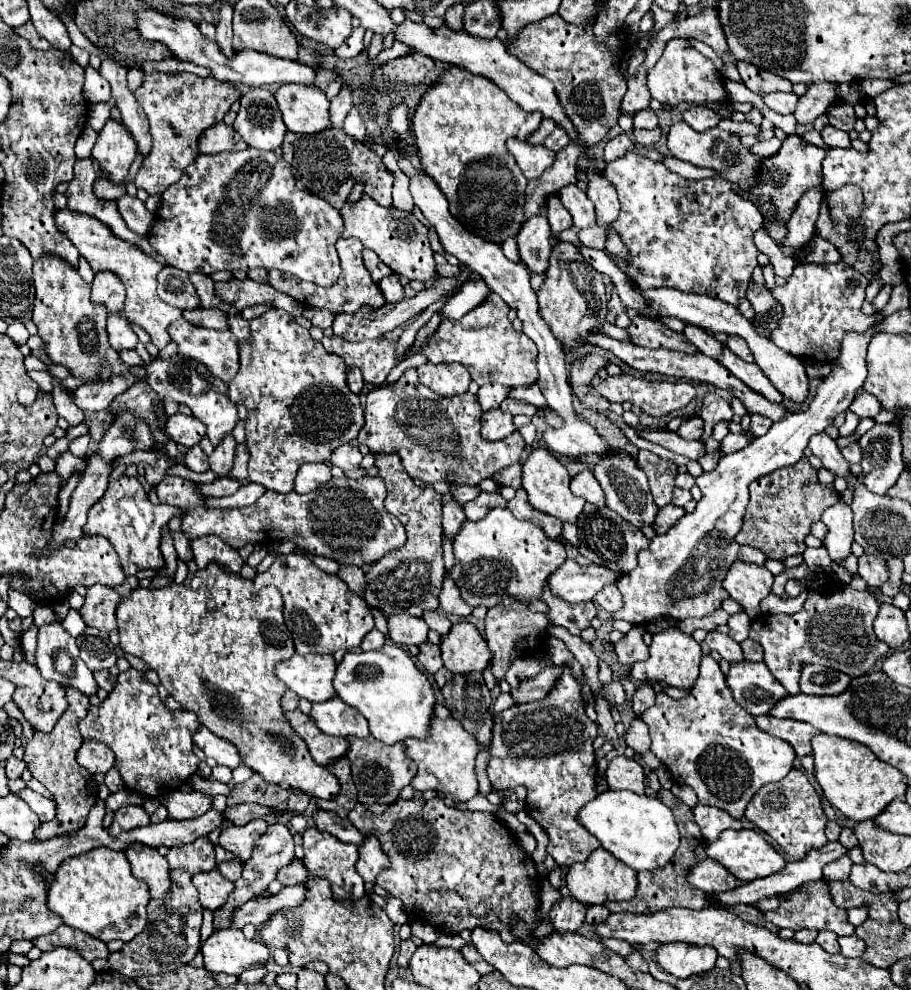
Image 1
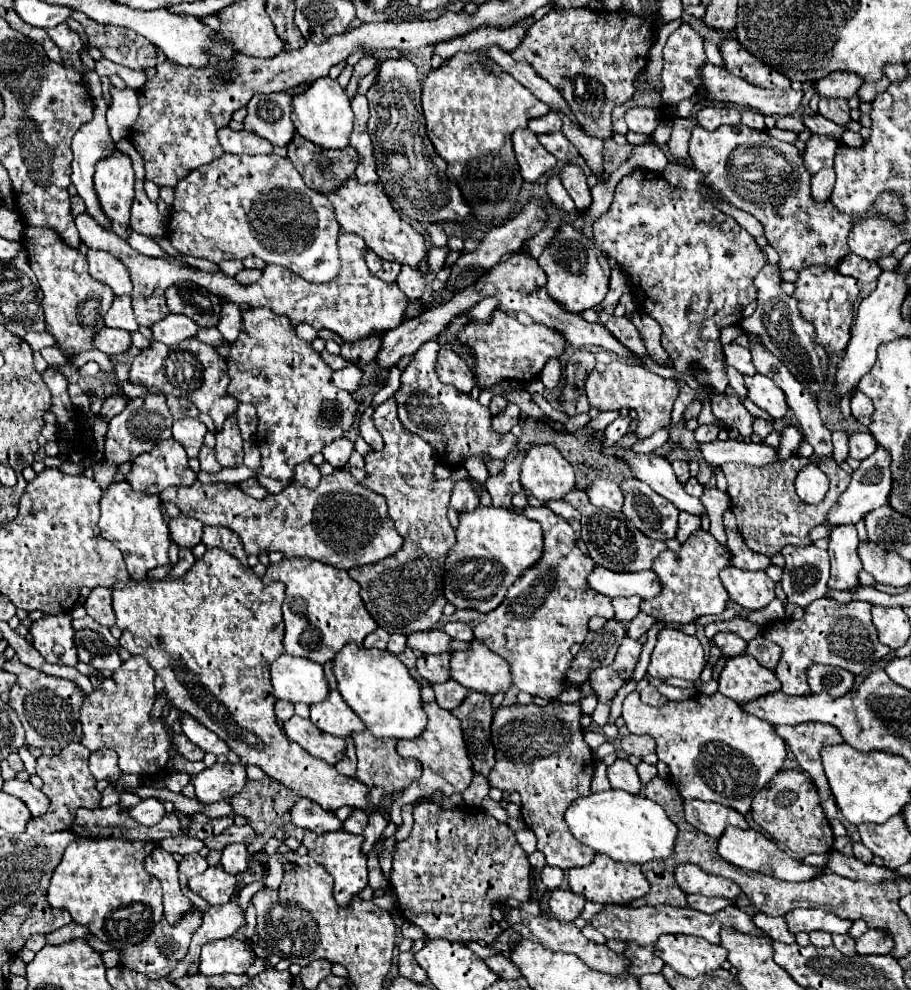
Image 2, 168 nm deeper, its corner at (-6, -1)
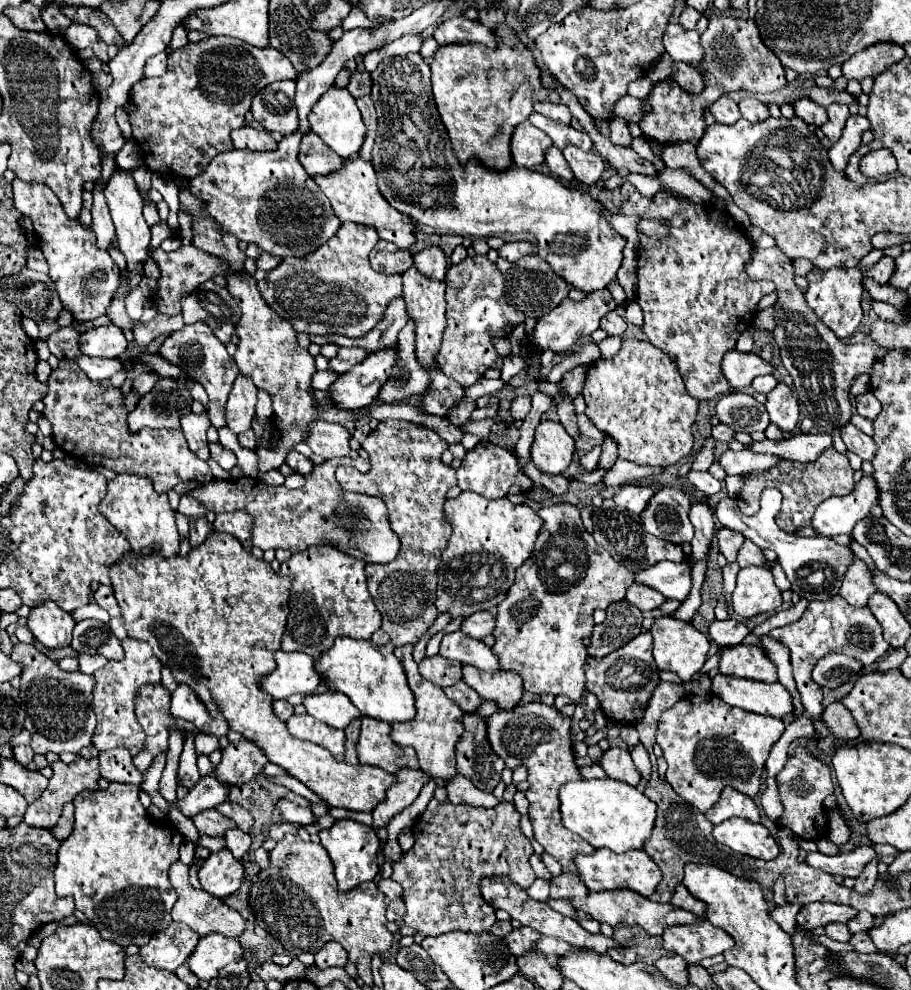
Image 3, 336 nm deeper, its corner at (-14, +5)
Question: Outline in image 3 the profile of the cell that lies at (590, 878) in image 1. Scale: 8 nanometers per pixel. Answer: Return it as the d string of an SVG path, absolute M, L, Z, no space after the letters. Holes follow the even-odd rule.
M596 849L592 855L578 855L574 863L578 867L580 879L594 893L614 891L614 889L624 887L624 889L632 889L632 891L648 897L654 893L656 885L662 879L658 865L644 851L636 851L636 849L632 849L630 853L612 853L610 849Z

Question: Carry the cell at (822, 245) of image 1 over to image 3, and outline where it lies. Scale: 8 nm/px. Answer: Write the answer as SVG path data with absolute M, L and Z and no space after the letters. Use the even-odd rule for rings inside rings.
M882 257L876 265L870 265L864 269L864 275L870 277L872 281L884 285L888 281L888 277L892 275L892 269L894 269L894 259L892 257Z

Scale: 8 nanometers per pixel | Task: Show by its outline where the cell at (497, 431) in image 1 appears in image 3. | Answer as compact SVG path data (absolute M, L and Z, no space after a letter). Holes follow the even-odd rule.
M520 395L520 397L516 397L514 401L512 401L512 405L510 405L510 415L512 415L512 419L514 421L522 421L526 415L528 415L528 411L530 411L530 397L528 395Z

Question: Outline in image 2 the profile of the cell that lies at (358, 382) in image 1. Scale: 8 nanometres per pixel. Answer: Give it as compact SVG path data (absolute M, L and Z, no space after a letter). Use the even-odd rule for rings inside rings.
M348 365L348 367L332 373L332 383L336 383L336 387L340 387L340 389L344 389L348 393L354 393L358 389L358 385L360 385L360 377L362 377L360 367Z

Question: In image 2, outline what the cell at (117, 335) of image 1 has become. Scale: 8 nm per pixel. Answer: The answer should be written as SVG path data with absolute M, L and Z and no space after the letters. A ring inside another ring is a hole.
M104 327L102 331L96 333L96 339L92 341L96 343L94 349L106 353L106 355L122 355L122 353L128 353L130 349L130 333L128 331L122 331L122 329L110 329L110 327Z

